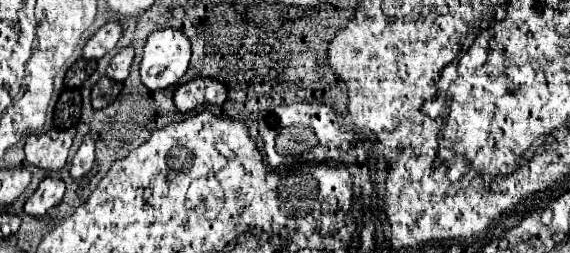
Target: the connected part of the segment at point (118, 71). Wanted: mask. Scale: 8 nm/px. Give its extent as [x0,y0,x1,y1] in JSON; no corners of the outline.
[106,47,134,81]

